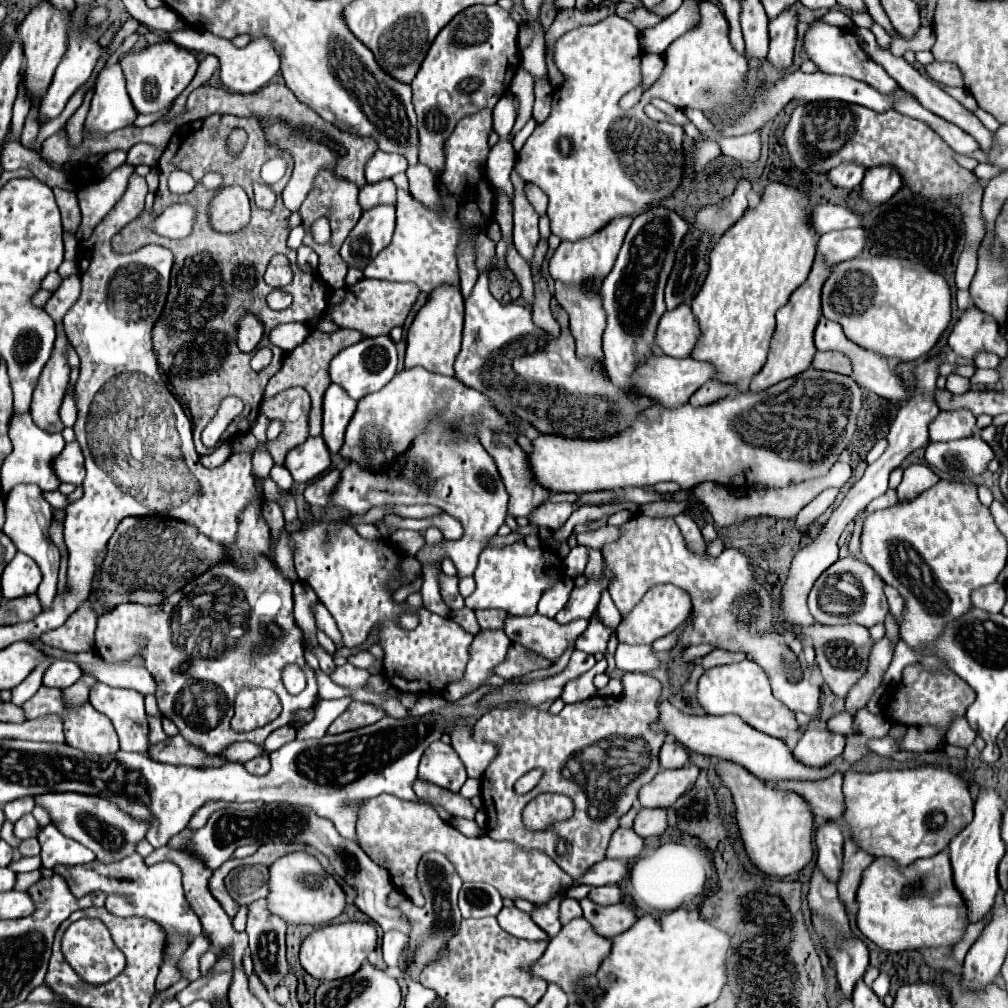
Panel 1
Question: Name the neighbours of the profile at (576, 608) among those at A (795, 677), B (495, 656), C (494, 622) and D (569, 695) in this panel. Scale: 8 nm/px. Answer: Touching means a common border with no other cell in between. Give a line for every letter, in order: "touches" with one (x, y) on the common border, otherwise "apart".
A: touches (612, 572)
B: apart
C: apart
D: apart

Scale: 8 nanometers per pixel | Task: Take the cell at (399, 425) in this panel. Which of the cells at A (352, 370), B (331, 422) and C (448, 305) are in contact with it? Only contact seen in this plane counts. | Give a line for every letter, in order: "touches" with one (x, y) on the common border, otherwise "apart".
A: touches (378, 390)
B: touches (347, 427)
C: touches (430, 370)

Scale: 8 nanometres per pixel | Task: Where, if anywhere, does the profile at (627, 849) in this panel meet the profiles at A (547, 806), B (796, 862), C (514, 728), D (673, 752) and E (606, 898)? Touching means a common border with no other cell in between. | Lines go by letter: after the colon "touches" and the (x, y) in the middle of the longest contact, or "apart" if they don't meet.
A: apart
B: apart
C: touches (609, 841)
D: apart
E: apart

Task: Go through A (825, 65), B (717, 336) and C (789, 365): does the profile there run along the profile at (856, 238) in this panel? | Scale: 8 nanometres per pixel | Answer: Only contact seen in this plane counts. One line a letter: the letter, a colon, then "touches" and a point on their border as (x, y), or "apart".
A: apart
B: touches (815, 246)
C: touches (823, 261)

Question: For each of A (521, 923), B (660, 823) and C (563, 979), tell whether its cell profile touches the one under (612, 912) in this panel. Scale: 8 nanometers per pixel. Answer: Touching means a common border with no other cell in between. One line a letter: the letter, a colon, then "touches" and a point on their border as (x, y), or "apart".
A: apart
B: apart
C: touches (595, 931)

